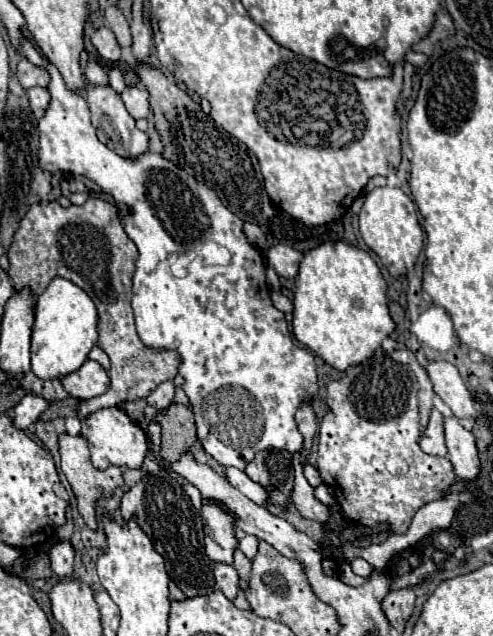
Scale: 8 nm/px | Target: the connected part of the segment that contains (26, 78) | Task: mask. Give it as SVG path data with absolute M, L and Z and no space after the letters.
M19 60L19 64L17 64L17 76L19 76L19 82L21 82L21 86L25 90L33 88L33 86L47 86L47 82L49 82L47 70L37 68L37 66L33 66L27 60Z

